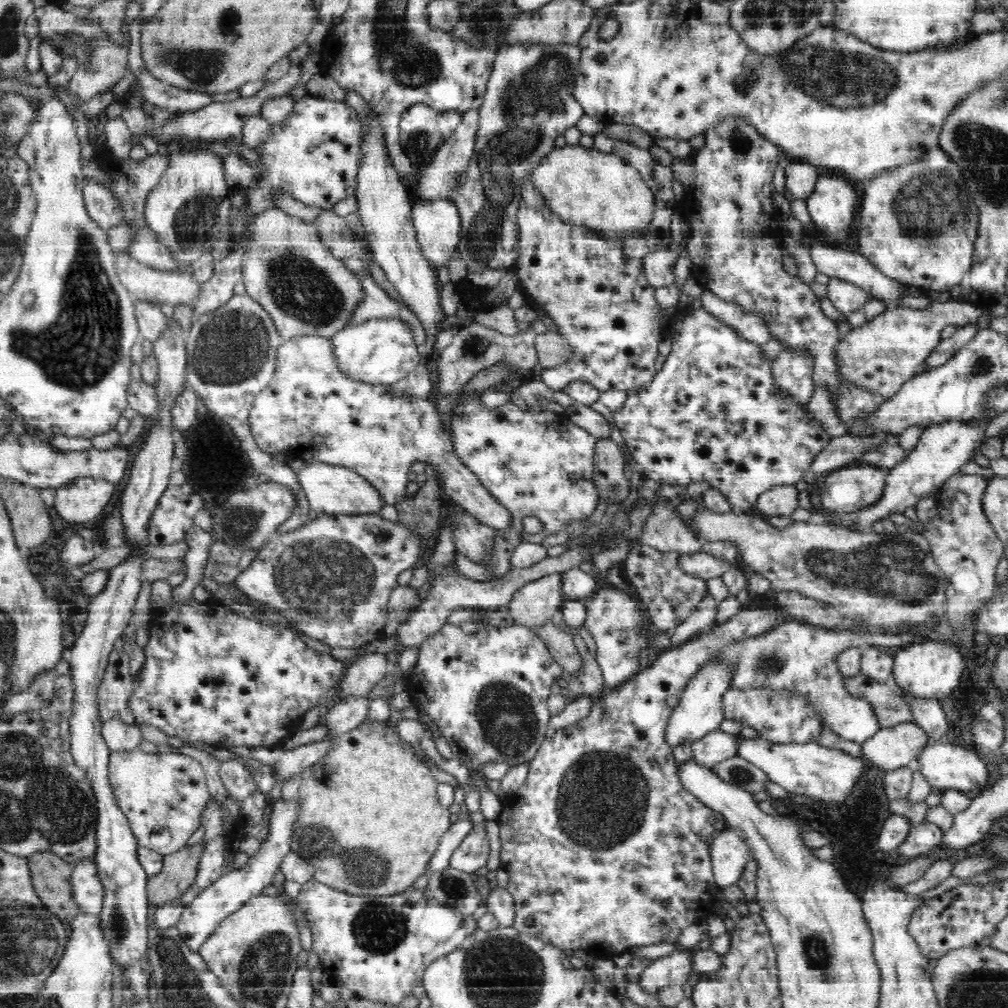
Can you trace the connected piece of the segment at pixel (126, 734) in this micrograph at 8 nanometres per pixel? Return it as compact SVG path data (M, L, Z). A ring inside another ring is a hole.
M118 718L106 721L102 725L101 734L111 752L139 749L143 742L139 725L128 724Z

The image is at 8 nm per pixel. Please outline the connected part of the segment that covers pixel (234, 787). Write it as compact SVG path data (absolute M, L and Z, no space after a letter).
M236 759L222 761L220 763L218 774L223 785L228 794L236 797L240 803L249 794L252 794L254 791L260 791L244 763Z

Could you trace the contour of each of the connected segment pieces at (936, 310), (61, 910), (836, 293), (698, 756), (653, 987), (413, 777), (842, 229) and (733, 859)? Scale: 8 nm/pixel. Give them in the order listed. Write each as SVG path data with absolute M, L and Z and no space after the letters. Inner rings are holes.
M954 300L935 301L927 309L890 306L862 326L851 327L837 346L837 366L841 378L873 390L876 394L895 395L904 382L923 372L924 360L936 348L945 326L968 325L984 310Z
M34 853L25 859L43 906L62 921L71 922L80 913L70 883L73 867L54 853Z
M830 278L826 288L827 298L846 316L866 304L870 298L863 288L839 278Z
M718 728L692 744L693 758L706 768L714 768L718 761L738 755L739 740Z
M674 950L667 956L651 961L640 975L640 986L655 995L662 987L686 983L692 972L694 950Z
M367 717L350 733L345 733L334 737L332 748L318 762L312 766L306 767L301 773L301 782L297 793L300 798L301 810L297 814L297 824L293 826L293 836L290 839L291 851L299 854L306 859L314 868L313 879L321 884L330 886L336 890L354 895L365 897L381 897L393 894L404 893L413 888L414 882L424 875L425 870L429 868L430 859L437 852L438 843L442 835L450 828L450 812L448 808L440 804L437 795L437 782L426 767L421 758L412 752L408 752L402 744L401 739L394 728L388 725L387 721L368 723Z
M821 171L816 188L805 201L811 222L826 228L828 236L834 240L844 238L844 234L854 225L852 222L858 196L856 190L842 177Z
M727 827L713 839L710 858L715 882L721 888L737 884L746 865L753 860L746 841Z

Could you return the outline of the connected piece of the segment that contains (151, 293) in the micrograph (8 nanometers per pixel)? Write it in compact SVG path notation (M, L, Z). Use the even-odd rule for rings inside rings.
M128 252L116 256L115 266L118 279L128 289L128 292L132 292L132 296L136 296L136 300L138 301L173 305L187 304L190 306L194 304L194 300L200 294L201 283L193 276L190 276L190 274L184 274L184 272L180 271L156 270L128 256Z

